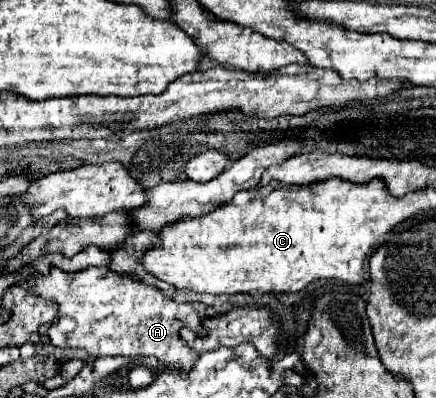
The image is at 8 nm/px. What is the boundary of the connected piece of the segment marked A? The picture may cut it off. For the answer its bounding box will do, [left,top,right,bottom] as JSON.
[18,266,202,374]

